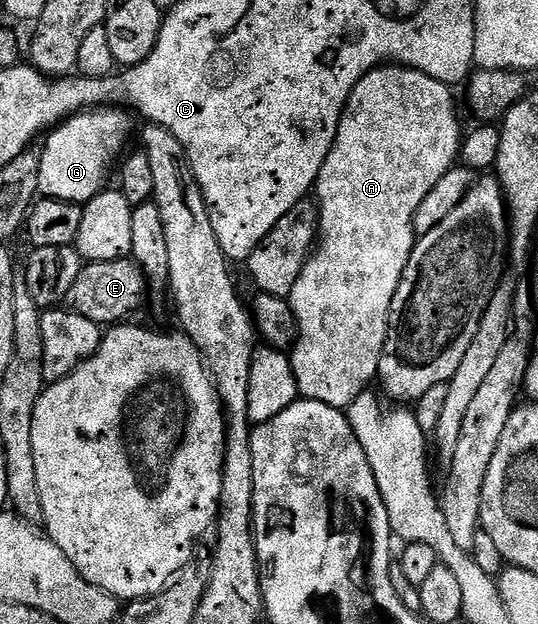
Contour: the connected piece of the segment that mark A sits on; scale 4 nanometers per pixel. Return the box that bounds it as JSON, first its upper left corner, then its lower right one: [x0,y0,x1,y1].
[290,63,462,410]

